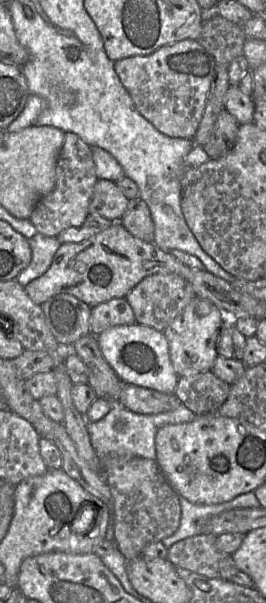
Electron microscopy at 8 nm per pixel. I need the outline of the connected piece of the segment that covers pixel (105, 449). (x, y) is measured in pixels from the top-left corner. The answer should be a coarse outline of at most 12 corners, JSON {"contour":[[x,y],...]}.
{"contour":[[114,403],[86,422],[102,474],[113,457],[155,460],[157,431],[197,415],[140,414]]}

